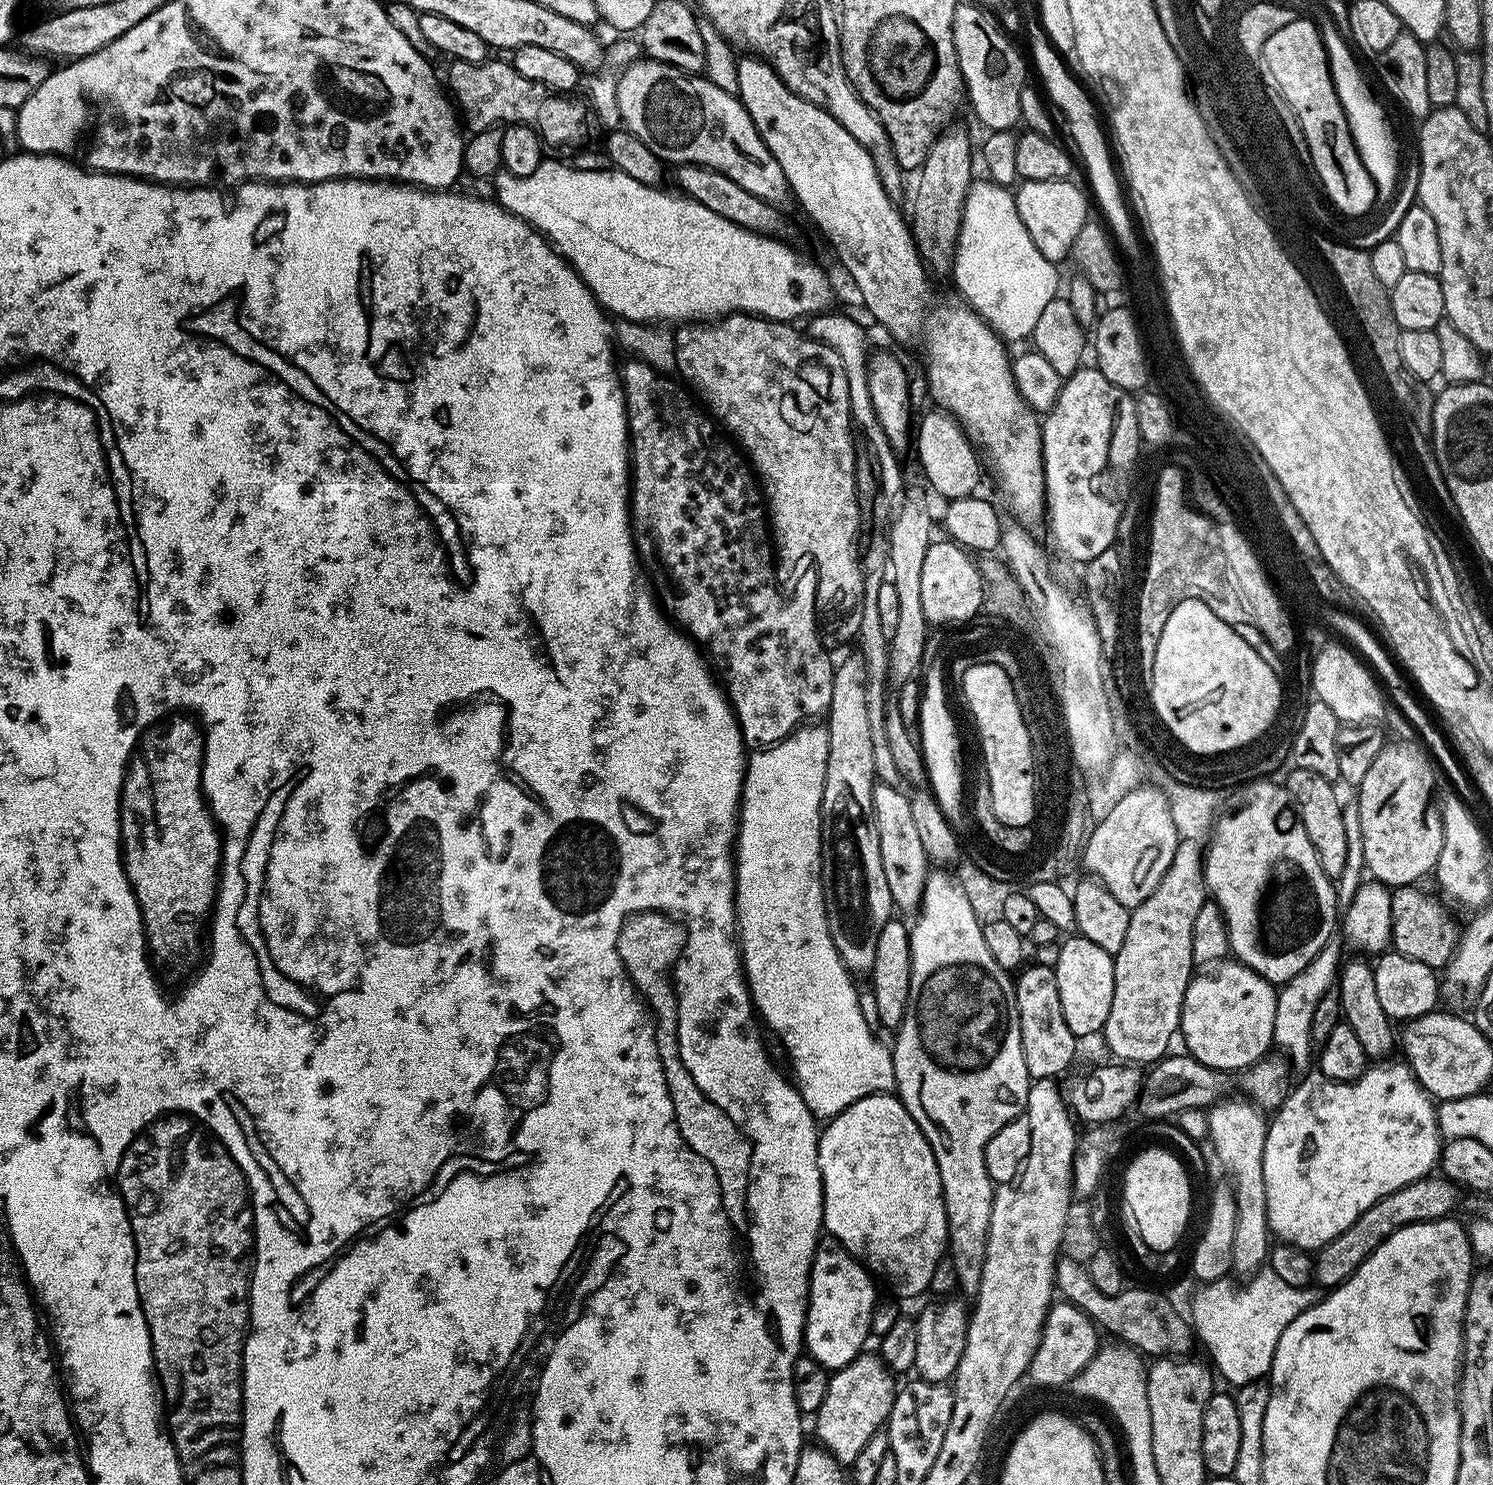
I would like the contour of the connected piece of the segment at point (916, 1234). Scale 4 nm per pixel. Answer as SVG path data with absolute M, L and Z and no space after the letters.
M875 1092L858 1102L854 1102L845 1112L839 1112L838 1115L832 1117L823 1125L822 1131L819 1133L820 1145L818 1146L818 1158L816 1159L820 1177L824 1183L823 1231L834 1237L835 1240L840 1240L844 1249L851 1256L862 1257L863 1263L877 1277L885 1276L888 1279L889 1286L897 1292L897 1294L895 1293L897 1297L920 1296L923 1292L927 1293L932 1286L934 1270L940 1265L941 1260L945 1259L948 1247L948 1219L946 1218L946 1206L942 1194L942 1182L938 1174L938 1162L934 1158L932 1147L926 1142L926 1138L918 1126L918 1122L914 1122L914 1118L910 1118L908 1109L909 1105L907 1103L903 1104L892 1092Z

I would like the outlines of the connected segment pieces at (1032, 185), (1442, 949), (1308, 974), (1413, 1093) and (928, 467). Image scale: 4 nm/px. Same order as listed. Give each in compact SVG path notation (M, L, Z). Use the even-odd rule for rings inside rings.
M1071 179L1034 182L1025 180L1015 189L1016 203L1020 217L1038 250L1047 253L1053 261L1060 262L1072 251L1072 243L1078 238L1082 226L1089 219L1088 200L1078 185ZM1049 239L1049 240L1048 240ZM1049 244L1049 248L1048 248Z
M1405 886L1391 893L1392 937L1390 944L1395 951L1401 952L1406 958L1414 958L1433 970L1440 970L1447 965L1456 952L1456 945L1460 943L1461 929L1458 924L1456 928L1451 914L1447 912L1449 909L1435 895L1434 897L1427 896L1418 889L1419 887L1416 886Z
M1333 934L1328 939L1326 946L1310 958L1310 966L1294 978L1290 978L1287 984L1283 985L1276 993L1276 1009L1274 1010L1274 1034L1272 1035L1273 1045L1290 1061L1293 1069L1309 1067L1308 1059L1313 1059L1314 1043L1311 1036L1311 1023L1314 1020L1314 1012L1318 1009L1318 1002L1322 996L1334 988L1340 975L1342 959L1340 960L1340 951L1345 950L1346 944L1339 935Z
M1393 1059L1391 1062L1373 1063L1354 1081L1331 1080L1325 1076L1310 1078L1305 1075L1303 1079L1301 1079L1301 1084L1299 1081L1299 1083L1289 1091L1288 1097L1284 1099L1283 1104L1275 1109L1273 1116L1276 1117L1271 1117L1265 1134L1262 1174L1265 1176L1265 1208L1268 1211L1268 1226L1271 1235L1275 1237L1277 1241L1291 1244L1294 1248L1302 1248L1305 1250L1322 1249L1327 1246L1331 1240L1338 1238L1338 1234L1342 1234L1342 1230L1350 1230L1350 1226L1354 1226L1354 1222L1358 1222L1358 1218L1362 1214L1366 1214L1366 1210L1370 1210L1370 1206L1374 1206L1374 1202L1386 1198L1386 1194L1394 1194L1394 1190L1402 1190L1406 1186L1410 1186L1410 1182L1425 1179L1425 1177L1431 1173L1428 1171L1430 1171L1431 1168L1435 1169L1437 1167L1440 1159L1442 1137L1440 1134L1440 1127L1436 1121L1436 1104L1432 1097L1424 1091L1424 1087L1413 1074L1410 1065L1403 1059L1396 1059Z
M932 410L936 412L928 412L924 417L919 417L918 427L914 432L914 452L916 448L916 456L920 459L920 468L924 471L924 476L928 479L928 484L940 496L945 496L945 501L961 500L967 496L973 495L977 491L976 487L980 484L980 460L977 449L965 435L963 428L960 426L959 420L952 415L951 412L943 410Z

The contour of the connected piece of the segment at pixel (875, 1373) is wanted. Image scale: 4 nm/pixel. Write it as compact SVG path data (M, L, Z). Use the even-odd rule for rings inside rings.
M861 1354L854 1362L829 1375L826 1398L822 1398L822 1406L814 1414L819 1447L825 1448L842 1466L851 1466L862 1446L887 1425L897 1394L898 1384L892 1381L895 1380L893 1373L879 1355L868 1355Z

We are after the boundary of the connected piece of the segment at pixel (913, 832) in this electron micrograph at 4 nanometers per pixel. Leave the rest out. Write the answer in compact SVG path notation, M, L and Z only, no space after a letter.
M875 783L873 808L878 830L878 846L882 856L882 867L886 872L887 885L893 895L895 907L901 912L915 913L921 906L924 887L930 871L930 857L923 850L918 838L917 825L912 815L909 795L888 784Z

